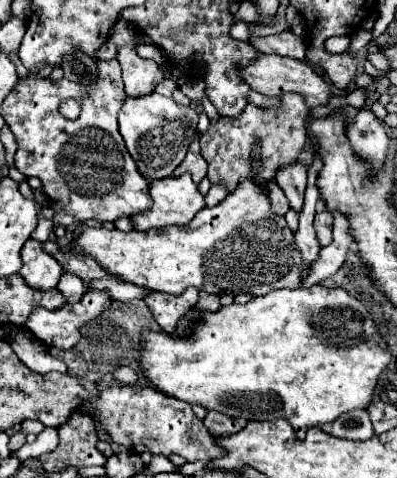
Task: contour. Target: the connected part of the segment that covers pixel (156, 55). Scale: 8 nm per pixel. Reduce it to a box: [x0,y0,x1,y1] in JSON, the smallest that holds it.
[136,44,165,64]

